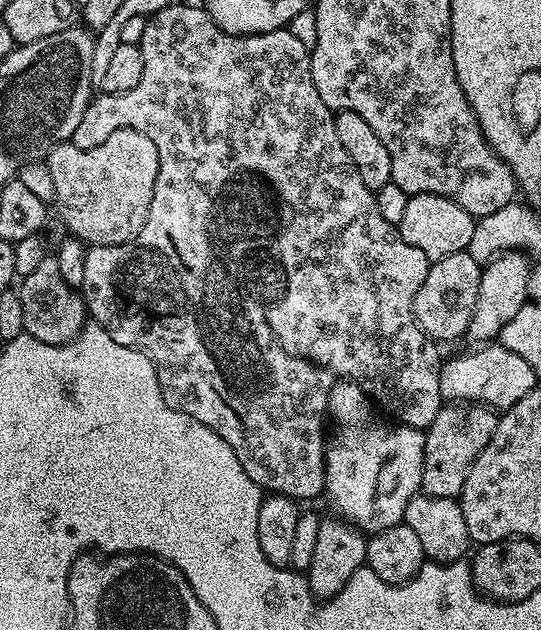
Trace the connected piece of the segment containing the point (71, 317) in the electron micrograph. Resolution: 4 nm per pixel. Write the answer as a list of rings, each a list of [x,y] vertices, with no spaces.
[[[46,256],[27,277],[20,279],[19,293],[23,304],[23,328],[25,333],[30,334],[35,340],[43,340],[43,344],[55,344],[62,346],[68,342],[73,342],[86,329],[87,307],[84,297],[73,287],[63,280],[63,275],[59,272],[59,264],[56,257]]]

